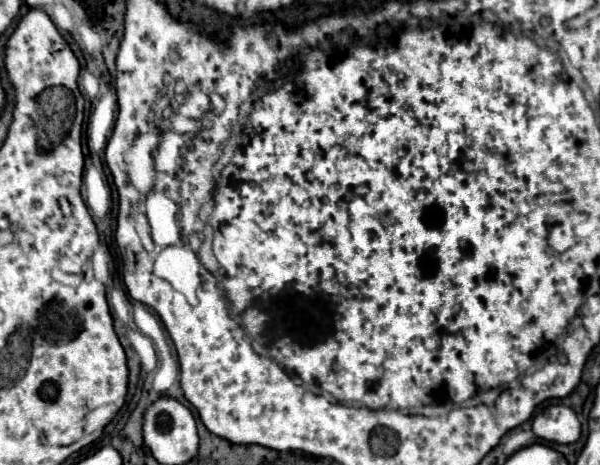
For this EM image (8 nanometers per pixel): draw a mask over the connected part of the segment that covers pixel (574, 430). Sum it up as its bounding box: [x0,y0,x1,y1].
[533,406,581,444]

